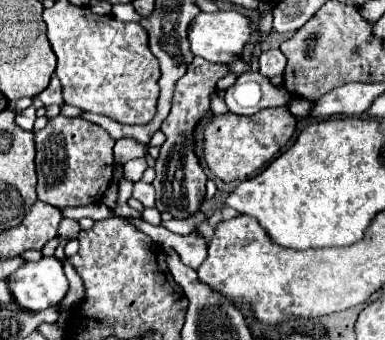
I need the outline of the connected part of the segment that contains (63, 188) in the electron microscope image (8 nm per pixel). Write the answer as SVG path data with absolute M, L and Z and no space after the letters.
M57 115L49 119L49 123L35 133L39 201L59 209L101 203L103 193L107 191L113 179L113 169L115 169L113 145L115 145L115 139L111 139L103 127L83 117L69 119L69 117Z

